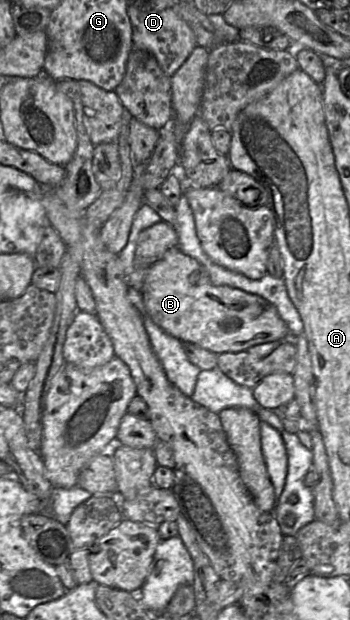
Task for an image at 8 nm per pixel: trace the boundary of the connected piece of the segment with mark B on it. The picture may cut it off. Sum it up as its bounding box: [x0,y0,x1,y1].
[141,247,290,354]

